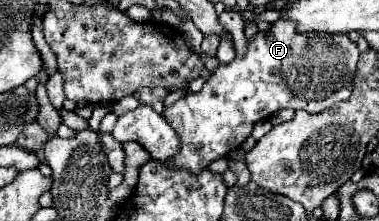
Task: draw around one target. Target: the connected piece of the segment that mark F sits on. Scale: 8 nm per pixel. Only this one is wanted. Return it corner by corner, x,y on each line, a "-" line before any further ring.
279,19
277,23
269,25
267,31
259,31
253,39
247,41
247,51
243,57
235,57
227,65
221,63
205,81
199,93
187,93
163,111
163,117
181,139
181,151
165,165
185,167
193,173
199,173
209,163
213,163
213,159
227,157
231,151
239,149
241,143
249,137
253,125
261,119
267,119
279,109
291,107
295,111
305,109
307,113
321,113
341,101
347,101
353,87
357,59
359,49
349,39
349,35
303,35
295,31
295,23

